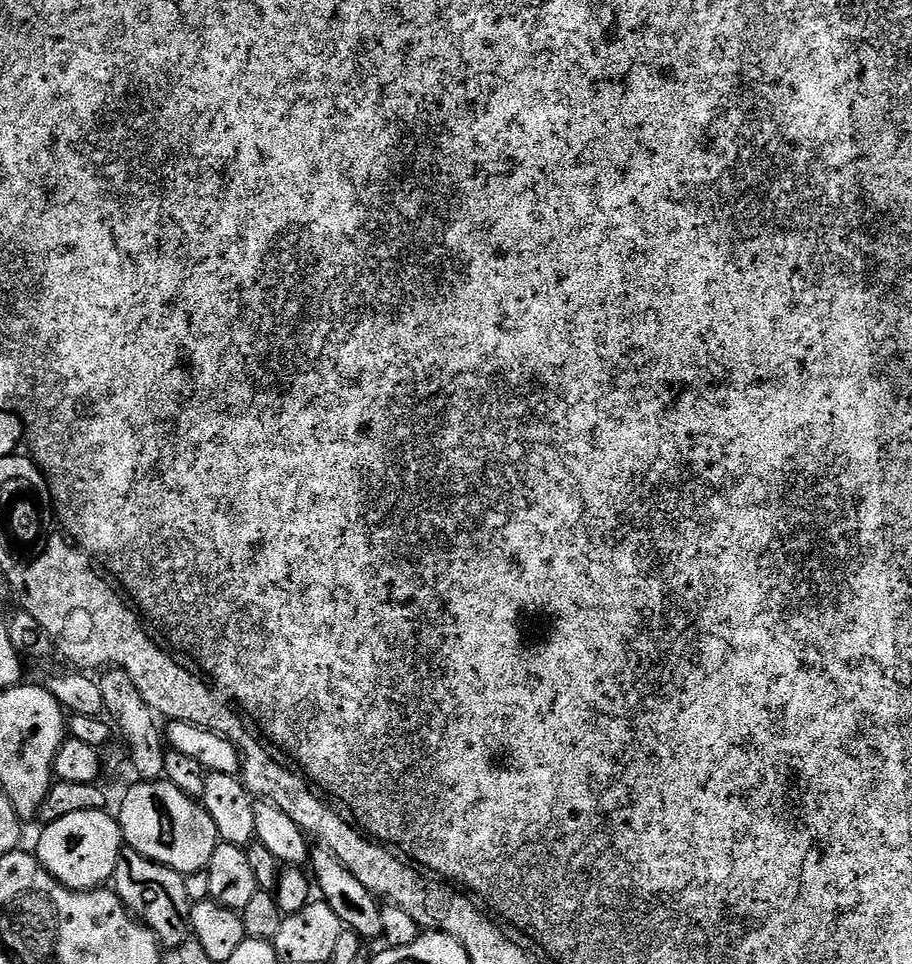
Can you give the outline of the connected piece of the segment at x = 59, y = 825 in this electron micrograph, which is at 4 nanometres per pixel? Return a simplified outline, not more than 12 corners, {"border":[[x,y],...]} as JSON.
{"border":[[108,810],[43,825],[40,865],[77,892],[107,885],[125,847]]}

